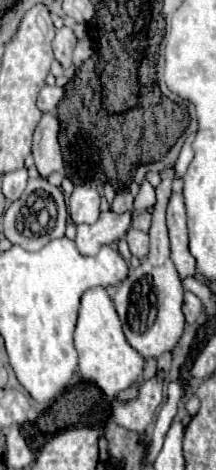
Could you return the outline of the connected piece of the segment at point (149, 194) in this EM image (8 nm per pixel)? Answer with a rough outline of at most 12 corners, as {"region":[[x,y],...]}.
{"region":[[149,181],[141,185],[135,209],[149,209],[155,205],[155,189]]}

